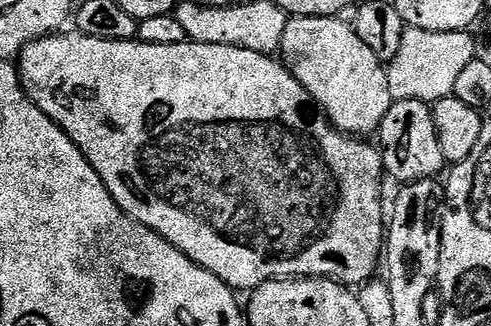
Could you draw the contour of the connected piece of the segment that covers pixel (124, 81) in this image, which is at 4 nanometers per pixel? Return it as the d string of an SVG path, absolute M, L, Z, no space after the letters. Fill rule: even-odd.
M65 30L60 34L44 36L27 45L19 57L19 71L21 74L21 84L25 87L27 95L35 102L35 106L39 106L39 110L43 114L47 114L47 118L51 118L69 135L71 142L75 142L75 146L84 154L87 158L87 162L99 174L103 186L107 186L107 190L111 194L113 201L115 201L132 220L136 220L138 224L142 224L143 226L147 226L155 234L159 234L164 240L171 242L171 246L175 246L183 254L187 254L187 258L191 258L191 262L203 266L203 270L211 270L211 274L218 276L227 287L234 290L240 290L240 288L252 290L272 280L300 278L303 276L314 276L315 278L323 278L324 280L333 280L336 284L344 284L346 286L360 286L378 275L379 265L383 260L383 249L387 239L387 208L386 205L385 208L381 205L381 176L384 177L386 175L385 161L381 159L380 151L378 151L374 145L372 148L369 142L366 142L364 139L340 132L340 130L329 121L329 117L317 107L317 104L313 101L313 97L310 96L307 89L293 77L292 72L285 67L284 63L278 62L273 56L255 54L255 50L239 50L239 46L215 46L214 44L194 44L192 42L176 44L175 46L159 46L158 44L143 44L138 39L104 40L103 38L91 38L90 36L84 36L82 32L76 30Z

